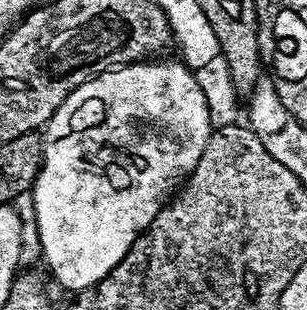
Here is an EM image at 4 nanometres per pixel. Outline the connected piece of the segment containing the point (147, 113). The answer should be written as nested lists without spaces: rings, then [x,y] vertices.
[[[159,58],[154,62],[124,64],[77,86],[77,90],[73,90],[73,94],[69,94],[69,98],[65,98],[65,102],[61,102],[61,106],[53,114],[53,118],[42,133],[43,165],[39,168],[30,193],[35,203],[35,221],[39,231],[42,263],[44,265],[47,263],[47,268],[55,275],[56,282],[61,287],[68,288],[68,293],[74,294],[101,282],[101,278],[109,275],[113,266],[117,266],[117,262],[121,262],[121,258],[125,258],[125,254],[131,249],[136,238],[149,227],[155,215],[161,211],[164,204],[174,197],[180,185],[191,175],[191,171],[197,166],[197,162],[205,150],[207,139],[212,134],[209,106],[206,105],[205,96],[195,81],[194,71],[191,71],[178,59],[175,59],[176,61],[163,59],[167,58]]]

